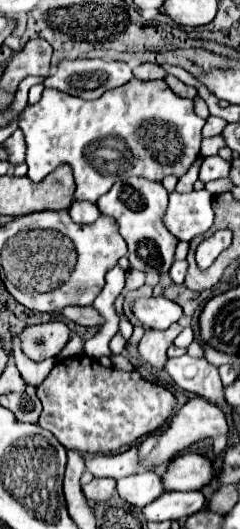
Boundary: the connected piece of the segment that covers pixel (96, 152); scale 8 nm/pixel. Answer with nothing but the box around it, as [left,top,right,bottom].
[19,79,205,203]

